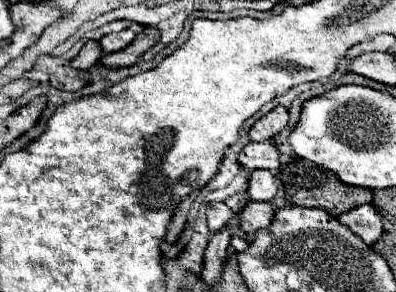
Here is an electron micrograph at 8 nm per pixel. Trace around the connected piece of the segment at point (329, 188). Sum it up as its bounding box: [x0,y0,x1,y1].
[280,159,372,217]

